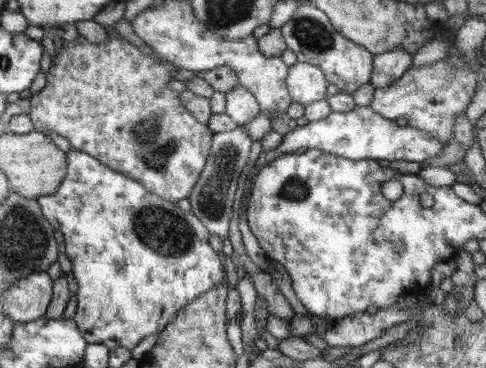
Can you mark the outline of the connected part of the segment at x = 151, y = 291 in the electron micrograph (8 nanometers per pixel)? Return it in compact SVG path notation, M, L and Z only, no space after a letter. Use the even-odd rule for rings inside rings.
M86 152L67 153L67 177L55 195L38 197L42 214L65 239L64 253L72 262L78 284L77 310L74 320L88 343L98 343L109 350L114 347L134 349L148 335L160 335L176 314L196 298L203 297L224 281L222 261L208 243L208 227L199 216L182 211L170 200L147 191L143 183L108 168Z

